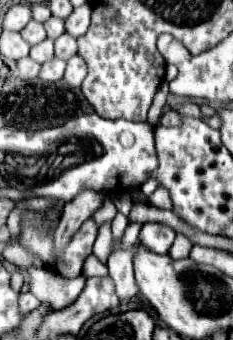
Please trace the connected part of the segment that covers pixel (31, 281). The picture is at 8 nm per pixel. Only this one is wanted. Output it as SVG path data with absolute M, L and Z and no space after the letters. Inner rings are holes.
M24 268L28 274L28 286L30 292L46 306L60 310L66 308L72 300L76 300L76 296L80 296L86 278L78 276L78 278L64 278L48 268Z

